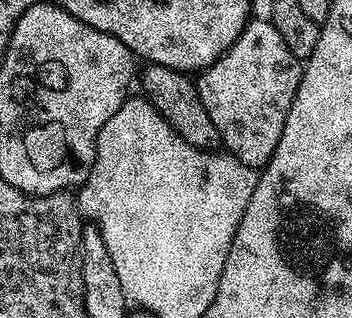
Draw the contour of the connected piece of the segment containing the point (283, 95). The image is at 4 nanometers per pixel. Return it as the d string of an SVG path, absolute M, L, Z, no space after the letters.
M250 18L235 45L196 76L197 92L215 125L224 150L248 167L260 169L275 153L287 113L299 89L302 60L287 49L279 29L268 18Z

